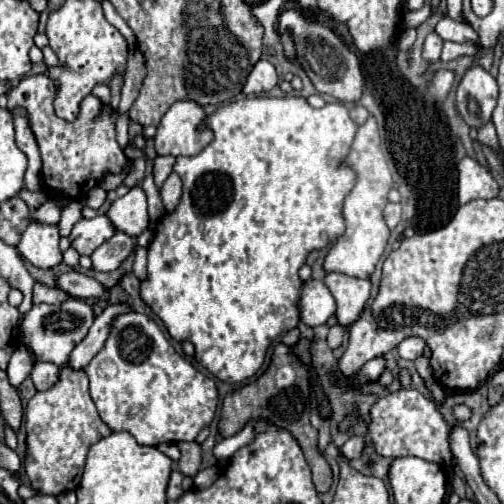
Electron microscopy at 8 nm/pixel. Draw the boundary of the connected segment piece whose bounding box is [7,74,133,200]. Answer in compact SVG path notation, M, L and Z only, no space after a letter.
M25 76L19 86L7 94L7 108L11 112L15 108L23 108L29 118L43 158L43 184L47 192L59 198L83 200L91 188L101 184L103 176L121 174L125 168L131 170L133 162L125 156L115 138L115 124L119 118L117 110L113 110L109 104L103 104L97 96L89 94L81 102L79 116L73 122L67 122L55 116L55 92L55 82L49 76Z

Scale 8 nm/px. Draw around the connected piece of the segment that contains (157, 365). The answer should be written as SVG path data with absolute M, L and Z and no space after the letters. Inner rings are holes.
M139 312L115 320L103 350L87 364L85 372L101 420L113 432L127 430L139 444L195 440L217 410L215 382L179 356L155 320Z

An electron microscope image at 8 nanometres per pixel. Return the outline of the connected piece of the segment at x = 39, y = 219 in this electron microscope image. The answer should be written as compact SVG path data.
M47 200L39 208L35 208L29 218L37 224L59 224L59 206L53 200Z

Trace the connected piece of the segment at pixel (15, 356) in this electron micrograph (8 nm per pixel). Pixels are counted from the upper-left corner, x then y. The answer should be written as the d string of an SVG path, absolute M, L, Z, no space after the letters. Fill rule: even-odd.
M19 346L19 348L11 354L11 360L9 360L9 366L7 366L9 382L17 388L17 386L31 374L33 364L35 364L35 360L33 360L33 356L27 352L27 348Z

